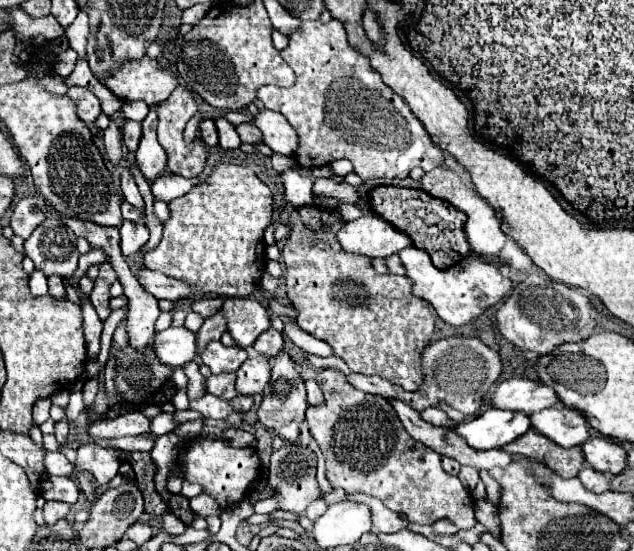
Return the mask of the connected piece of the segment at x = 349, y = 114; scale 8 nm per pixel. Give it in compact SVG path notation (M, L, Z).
M321 20L303 22L301 32L289 36L289 46L281 52L281 56L297 74L297 82L291 88L263 86L257 92L257 98L265 104L267 110L283 114L289 120L289 124L297 130L301 142L295 152L295 160L303 168L325 166L333 160L347 158L353 162L357 176L361 176L363 180L371 180L407 178L409 172L417 166L423 168L423 172L431 172L431 168L443 164L445 154L439 148L435 148L423 124L415 118L405 100L401 100L401 96L397 96L389 86L383 84L381 76L373 72L369 60L365 60L361 52L349 46L343 24L339 24L337 20L331 20L327 24L323 24Z

